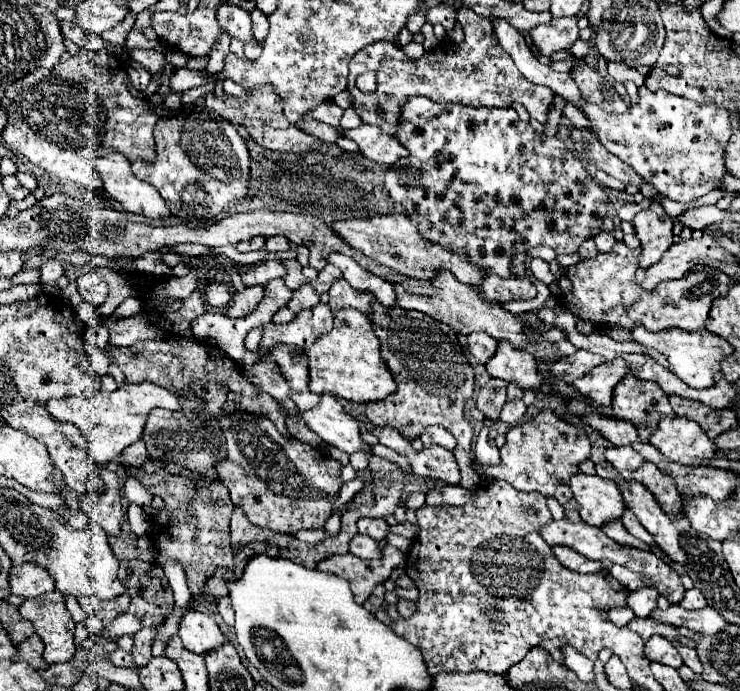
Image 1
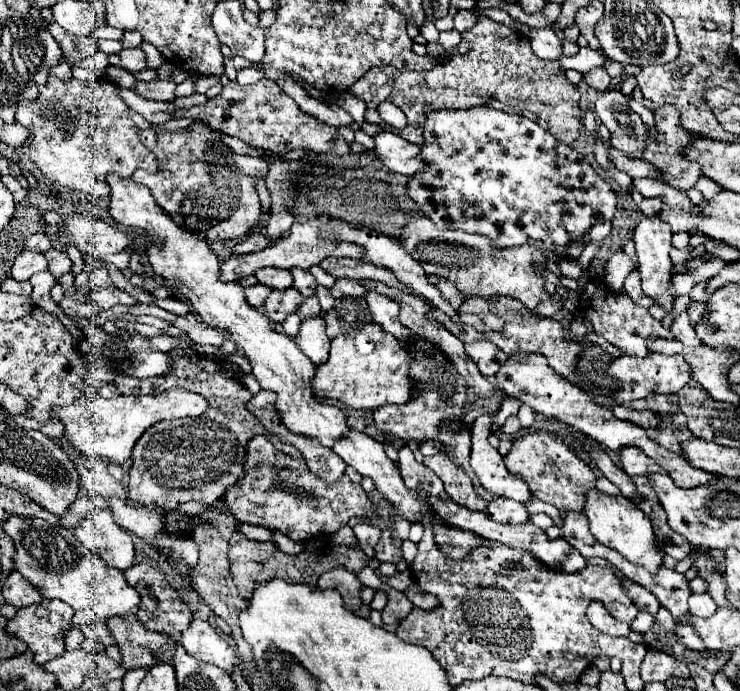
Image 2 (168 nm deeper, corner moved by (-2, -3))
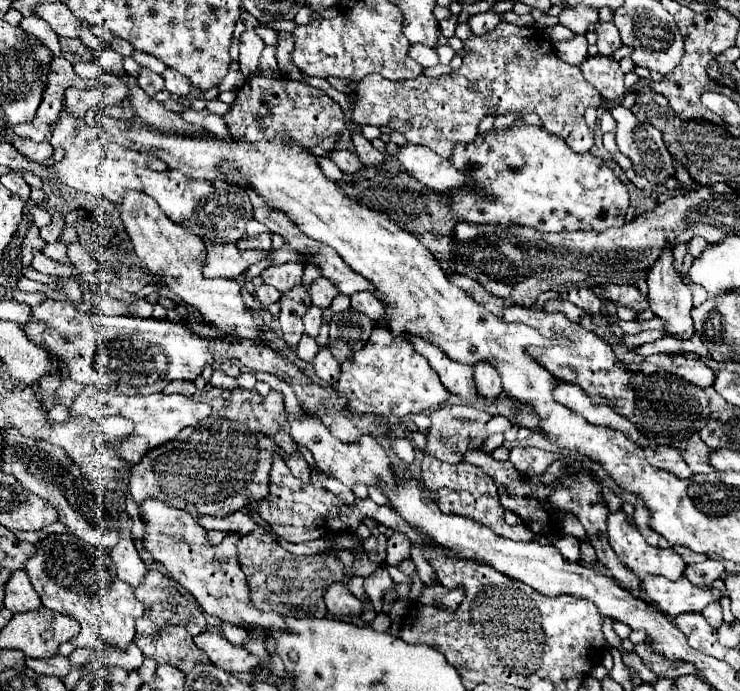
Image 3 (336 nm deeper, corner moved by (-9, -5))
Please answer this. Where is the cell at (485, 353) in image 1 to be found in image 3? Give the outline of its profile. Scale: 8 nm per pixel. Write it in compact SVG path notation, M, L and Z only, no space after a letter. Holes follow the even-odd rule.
M474 366L474 382L478 388L478 394L484 396L490 402L496 402L502 394L502 386L500 386L500 376L496 374L496 370L492 370L492 366Z

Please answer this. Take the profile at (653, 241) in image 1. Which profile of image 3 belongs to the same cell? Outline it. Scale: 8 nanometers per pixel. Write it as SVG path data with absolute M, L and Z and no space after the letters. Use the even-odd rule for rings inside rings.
M664 250L656 266L648 272L648 304L650 310L666 322L664 334L672 338L682 338L688 340L694 336L694 326L692 326L692 292L686 286L680 286L680 274L672 266L672 250Z

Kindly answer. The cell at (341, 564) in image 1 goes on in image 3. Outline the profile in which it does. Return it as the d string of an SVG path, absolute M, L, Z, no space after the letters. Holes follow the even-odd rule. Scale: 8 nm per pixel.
M332 584L328 586L324 594L324 602L328 606L328 612L334 616L360 616L362 602L354 598L344 584Z

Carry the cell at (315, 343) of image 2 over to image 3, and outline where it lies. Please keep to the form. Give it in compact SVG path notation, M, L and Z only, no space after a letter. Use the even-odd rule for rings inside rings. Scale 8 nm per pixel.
M322 348L322 350L316 354L312 366L314 366L318 378L322 378L324 382L328 382L328 384L332 384L332 386L336 384L336 380L338 380L338 376L340 376L340 364L338 364L338 362L334 360L334 356L330 354L330 348Z

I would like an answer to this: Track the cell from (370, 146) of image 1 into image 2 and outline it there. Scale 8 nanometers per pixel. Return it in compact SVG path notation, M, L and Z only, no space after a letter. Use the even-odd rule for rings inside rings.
M379 132L373 136L373 140L375 140L375 150L373 150L375 156L389 170L403 176L413 176L423 168L417 144L409 144L393 132Z

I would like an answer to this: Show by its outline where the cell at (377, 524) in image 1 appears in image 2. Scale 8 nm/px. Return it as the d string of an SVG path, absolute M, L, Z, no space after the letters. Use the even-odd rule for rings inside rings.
M359 522L353 526L353 532L355 532L355 538L359 540L359 546L363 548L363 552L373 558L373 548L375 544L379 542L381 538L381 530L373 524L365 524L365 522Z

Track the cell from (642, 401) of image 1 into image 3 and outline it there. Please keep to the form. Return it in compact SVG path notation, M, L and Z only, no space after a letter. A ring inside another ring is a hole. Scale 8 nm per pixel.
M693 434L688 438L685 448L682 448L682 450L684 450L686 462L690 464L690 468L694 472L712 472L714 470L710 466L710 462L708 462L708 456L710 456L710 452L713 450L702 441L699 434Z

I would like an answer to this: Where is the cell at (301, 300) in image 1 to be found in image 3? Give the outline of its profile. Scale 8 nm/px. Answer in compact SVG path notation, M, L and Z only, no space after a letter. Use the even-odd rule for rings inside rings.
M316 306L308 308L308 314L304 316L304 326L306 326L306 334L310 334L312 338L318 336L320 332L320 324L322 324L322 310Z

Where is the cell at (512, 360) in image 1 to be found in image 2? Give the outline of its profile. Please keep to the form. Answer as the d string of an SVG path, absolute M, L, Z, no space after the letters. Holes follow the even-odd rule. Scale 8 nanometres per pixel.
M525 354L525 356L511 356L511 358L507 358L507 362L495 374L495 384L505 394L521 398L521 402L529 404L535 412L539 412L543 416L553 416L559 422L577 428L579 432L591 436L593 440L597 440L601 446L605 446L609 450L619 450L619 448L625 448L625 446L637 446L637 448L641 448L645 454L649 454L651 458L655 458L661 468L665 468L665 472L673 478L673 482L679 488L695 488L699 484L709 484L709 482L713 482L713 480L719 478L717 474L691 468L689 464L685 464L685 458L681 458L679 454L659 448L655 442L651 442L647 438L647 434L645 434L645 430L641 426L637 426L637 424L633 424L629 420L615 418L609 408L605 408L597 400L589 398L579 386L575 386L575 384L567 382L563 376L559 376L547 364L545 356L541 356L541 354Z

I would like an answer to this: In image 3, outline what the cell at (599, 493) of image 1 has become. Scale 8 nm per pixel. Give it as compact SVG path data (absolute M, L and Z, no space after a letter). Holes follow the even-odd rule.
M624 512L610 514L610 516L608 516L608 536L610 536L610 546L612 546L612 550L616 552L618 560L638 576L640 584L642 584L642 580L644 580L648 574L666 576L668 580L676 580L676 578L684 576L686 564L682 562L682 558L680 558L676 552L672 552L672 550L662 550L662 548L656 548L656 546L646 544L644 538L642 538L642 534L636 530L636 524L630 524L630 522L626 520L626 514L624 514Z

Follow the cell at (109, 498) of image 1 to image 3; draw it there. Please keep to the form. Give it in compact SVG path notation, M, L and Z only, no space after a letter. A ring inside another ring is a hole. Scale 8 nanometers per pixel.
M122 514L120 520L122 520L122 536L120 536L120 542L116 544L116 548L112 548L112 560L118 568L118 578L130 586L138 586L148 570L138 556L132 534L128 532L128 524L130 524L128 514Z

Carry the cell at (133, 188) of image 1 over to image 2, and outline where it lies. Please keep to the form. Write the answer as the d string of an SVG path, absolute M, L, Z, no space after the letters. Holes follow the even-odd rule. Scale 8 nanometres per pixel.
M109 174L107 182L111 186L111 204L109 212L118 223L125 227L142 230L149 237L146 255L157 277L161 277L168 286L176 289L179 296L193 304L193 310L201 316L201 320L213 328L229 330L237 348L243 350L247 360L251 362L253 376L265 390L273 390L277 394L277 410L285 426L295 434L307 434L317 438L321 444L329 446L337 436L349 428L343 412L337 406L323 404L313 396L311 380L315 364L293 344L287 334L273 332L271 320L259 312L257 308L249 308L245 302L243 288L239 284L225 284L219 278L219 260L211 252L209 244L199 236L189 234L181 226L173 224L173 218L161 210L161 206L153 200L153 194L143 184L137 184L131 178L121 178L117 174Z

